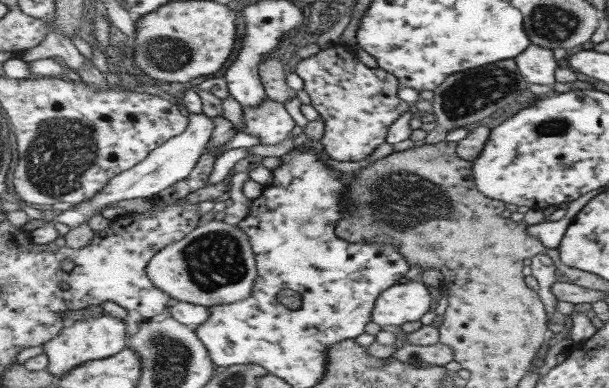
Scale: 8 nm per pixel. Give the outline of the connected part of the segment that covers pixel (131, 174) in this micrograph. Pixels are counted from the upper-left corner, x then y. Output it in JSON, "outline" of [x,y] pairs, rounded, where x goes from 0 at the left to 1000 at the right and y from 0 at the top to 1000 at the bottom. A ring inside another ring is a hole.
{"outline":[[[314,294],[310,327],[297,348],[274,363],[263,381],[253,384],[235,418],[225,423],[218,436],[190,451],[182,472],[158,505],[131,526],[123,526],[117,541],[102,544],[89,559],[89,567],[123,590],[146,570],[149,559],[163,554],[167,541],[164,534],[177,534],[177,528],[205,518],[205,513],[228,513],[228,508],[245,513],[259,505],[269,487],[287,477],[287,472],[300,466],[317,446],[330,402],[337,397],[337,381],[348,361],[350,335],[345,314],[346,304],[330,304]]]}

